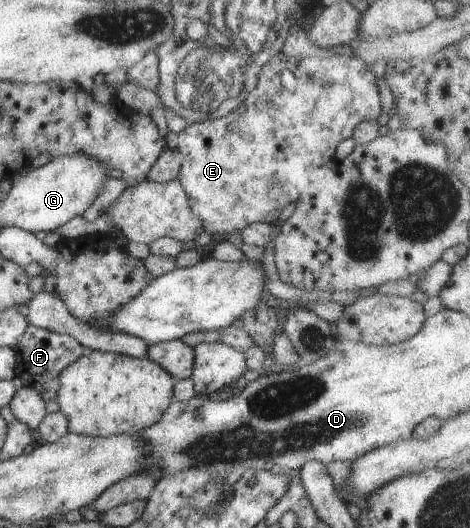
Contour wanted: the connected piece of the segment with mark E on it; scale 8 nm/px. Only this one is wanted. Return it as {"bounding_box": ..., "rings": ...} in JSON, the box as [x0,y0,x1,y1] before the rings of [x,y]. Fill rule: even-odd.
{"bounding_box":[176,52,381,236],"rings":[[[281,52],[265,62],[257,78],[257,86],[235,110],[219,118],[189,123],[177,135],[176,149],[182,161],[176,180],[189,198],[191,212],[201,220],[202,230],[211,236],[230,235],[255,222],[271,225],[283,206],[301,196],[313,170],[334,158],[335,146],[351,138],[359,122],[381,114],[376,77],[370,66],[358,58],[335,53],[325,54],[325,58],[287,57]],[[281,70],[293,74],[293,90],[281,85]]]}

